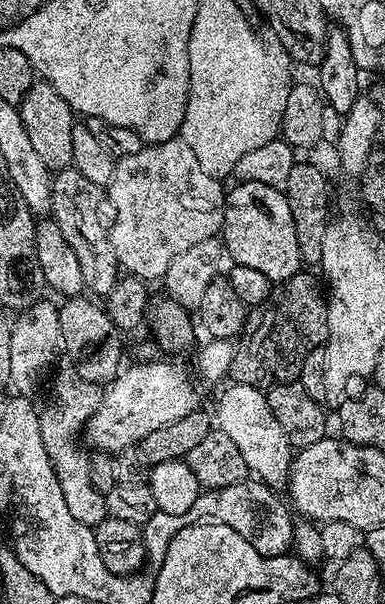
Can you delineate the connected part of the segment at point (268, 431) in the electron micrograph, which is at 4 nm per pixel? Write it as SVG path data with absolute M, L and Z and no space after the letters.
M229 383L218 398L214 418L217 427L223 431L230 440L234 440L242 460L246 461L249 473L273 488L283 487L287 481L292 467L294 451L282 424L274 417L270 409L267 395L257 386Z

